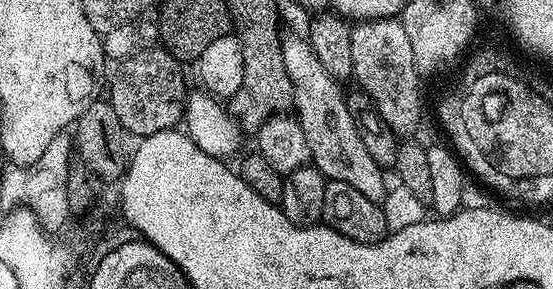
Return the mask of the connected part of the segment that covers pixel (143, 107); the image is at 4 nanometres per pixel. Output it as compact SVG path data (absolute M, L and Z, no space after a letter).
M156 46L142 49L118 61L116 68L119 69L109 76L109 99L113 110L117 110L117 118L124 133L131 135L132 132L135 138L152 136L158 132L172 131L184 119L184 103L189 88L183 85L183 72L179 69L182 68L180 61L176 60L166 48Z

